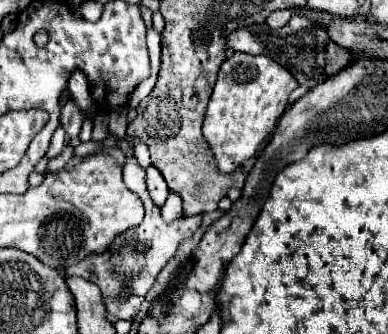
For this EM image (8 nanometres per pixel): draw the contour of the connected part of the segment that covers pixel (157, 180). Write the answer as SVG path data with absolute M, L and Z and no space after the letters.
M150 166L150 168L146 170L146 174L148 174L146 182L148 182L150 198L154 200L154 204L156 204L156 206L162 206L162 204L166 202L168 194L170 194L170 190L168 190L168 186L166 186L166 182L164 182L162 174L160 174L156 168L152 168L152 166Z

